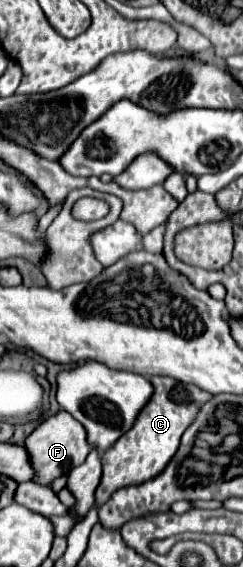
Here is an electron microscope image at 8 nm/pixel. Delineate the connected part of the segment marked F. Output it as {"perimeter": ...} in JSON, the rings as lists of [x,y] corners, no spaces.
{"perimeter":[[[60,409],[56,415],[44,419],[28,437],[26,437],[26,451],[30,455],[30,465],[34,471],[34,483],[50,487],[54,479],[68,475],[74,467],[78,467],[92,447],[86,441],[86,431],[84,427],[64,409]]]}

